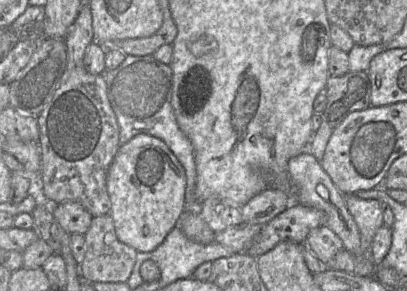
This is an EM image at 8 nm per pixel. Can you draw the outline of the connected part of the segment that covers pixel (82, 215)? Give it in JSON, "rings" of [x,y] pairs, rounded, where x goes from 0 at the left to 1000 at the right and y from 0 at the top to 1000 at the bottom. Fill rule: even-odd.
{"rings":[[[160,691],[128,711],[130,749],[167,804],[209,808],[229,742],[192,694]]]}

